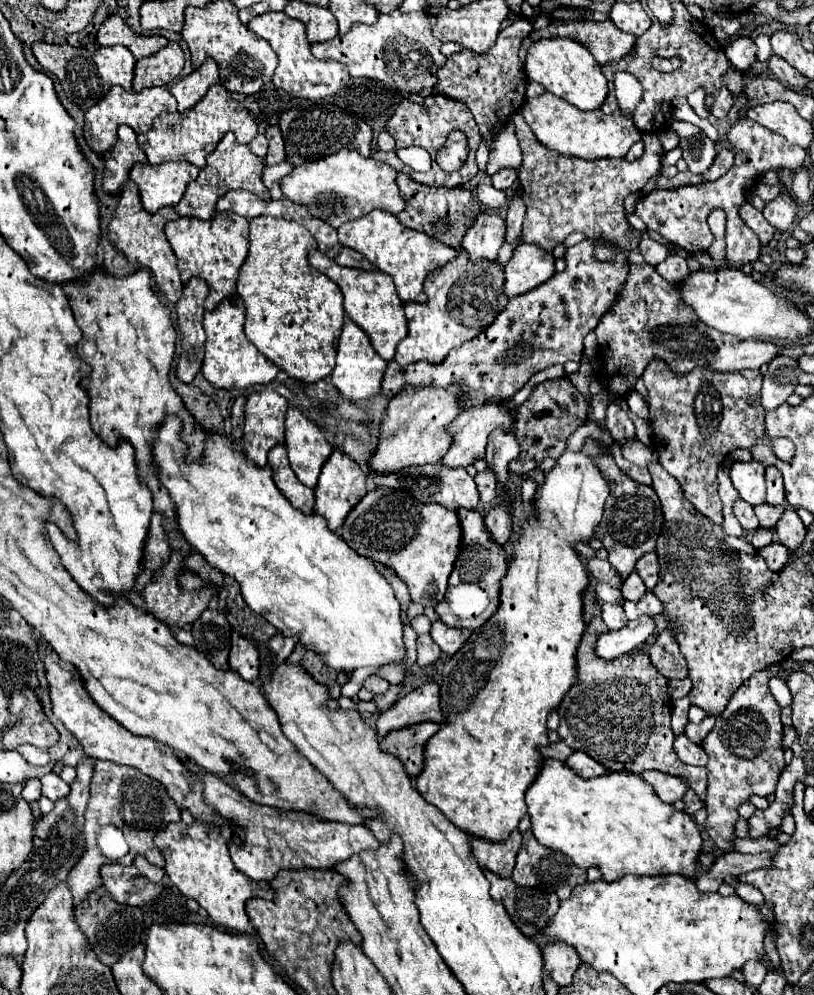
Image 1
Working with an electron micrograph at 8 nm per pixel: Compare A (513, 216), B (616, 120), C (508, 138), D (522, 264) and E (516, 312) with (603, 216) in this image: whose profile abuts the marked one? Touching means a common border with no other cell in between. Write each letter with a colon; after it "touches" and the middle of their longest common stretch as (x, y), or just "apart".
A: touches (525, 213)
B: touches (559, 152)
C: touches (518, 143)
D: touches (537, 245)
E: touches (599, 239)

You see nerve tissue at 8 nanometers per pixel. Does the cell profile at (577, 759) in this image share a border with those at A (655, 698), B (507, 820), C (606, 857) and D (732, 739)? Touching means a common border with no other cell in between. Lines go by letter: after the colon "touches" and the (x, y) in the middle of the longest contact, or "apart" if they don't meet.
A: touches (592, 758)
B: apart
C: touches (581, 775)
D: apart

